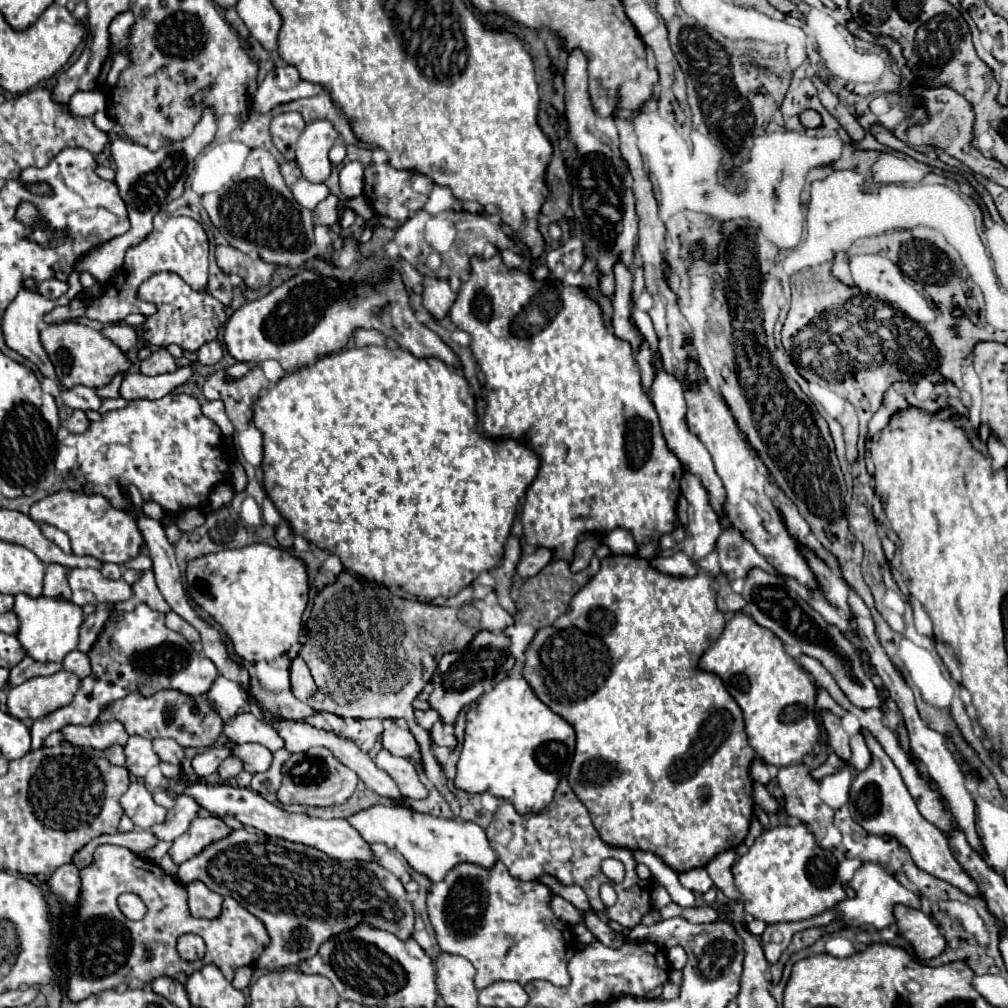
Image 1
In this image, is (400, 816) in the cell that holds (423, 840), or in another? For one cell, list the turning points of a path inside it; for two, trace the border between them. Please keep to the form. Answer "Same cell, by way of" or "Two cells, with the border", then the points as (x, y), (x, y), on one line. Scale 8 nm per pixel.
Same cell, by way of (413, 830)

